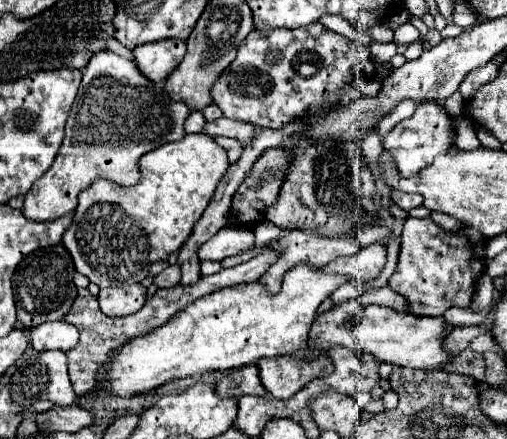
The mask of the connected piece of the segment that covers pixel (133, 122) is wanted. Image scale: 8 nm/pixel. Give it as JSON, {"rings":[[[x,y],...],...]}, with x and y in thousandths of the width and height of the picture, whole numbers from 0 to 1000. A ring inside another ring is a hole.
{"rings":[[[199,114],[199,123],[187,123],[187,132],[179,132],[179,141],[164,155],[164,187],[140,241],[128,314],[116,337],[116,351],[108,355],[101,383],[53,437],[45,465],[45,492],[65,506],[97,506],[120,497],[124,487],[144,483],[152,469],[156,437],[179,424],[187,405],[211,405],[235,424],[262,424],[278,405],[270,378],[274,360],[310,333],[357,319],[365,310],[361,282],[369,264],[373,264],[373,246],[361,232],[341,232],[321,210],[321,200],[290,182],[258,137],[239,132],[219,114]]]}

